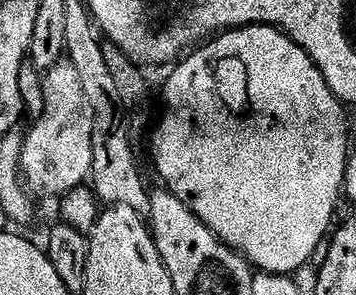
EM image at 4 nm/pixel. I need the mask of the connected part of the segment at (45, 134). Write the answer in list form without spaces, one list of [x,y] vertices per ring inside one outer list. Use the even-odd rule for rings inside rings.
[[[67,60],[54,64],[43,77],[45,111],[31,123],[32,131],[24,137],[20,168],[27,189],[33,195],[45,194],[59,199],[71,190],[77,190],[89,181],[92,172],[92,133],[94,132],[94,108],[82,88],[78,68]]]

